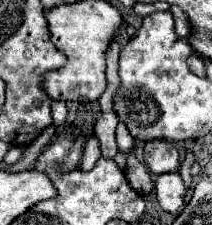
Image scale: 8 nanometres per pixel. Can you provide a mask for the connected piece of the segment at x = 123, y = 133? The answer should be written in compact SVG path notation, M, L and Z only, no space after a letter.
M123 123L117 125L117 145L119 151L131 151L131 147L135 145L135 139L129 135L129 129Z

